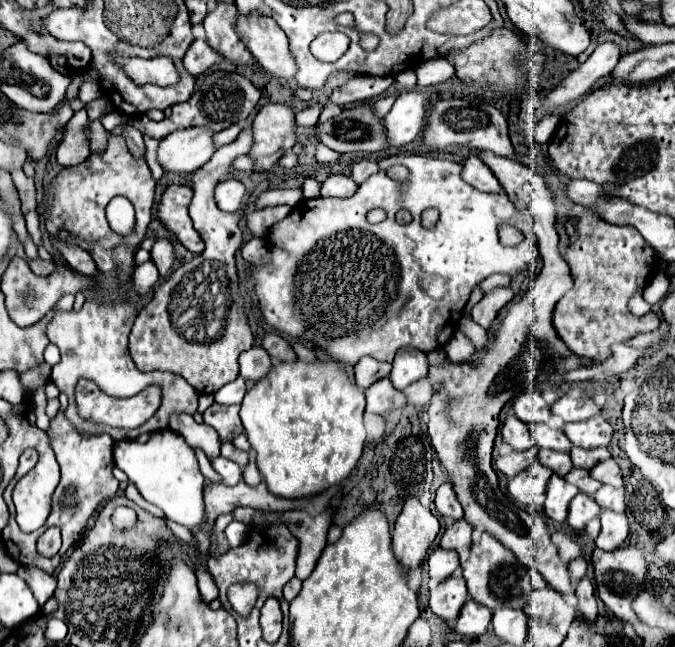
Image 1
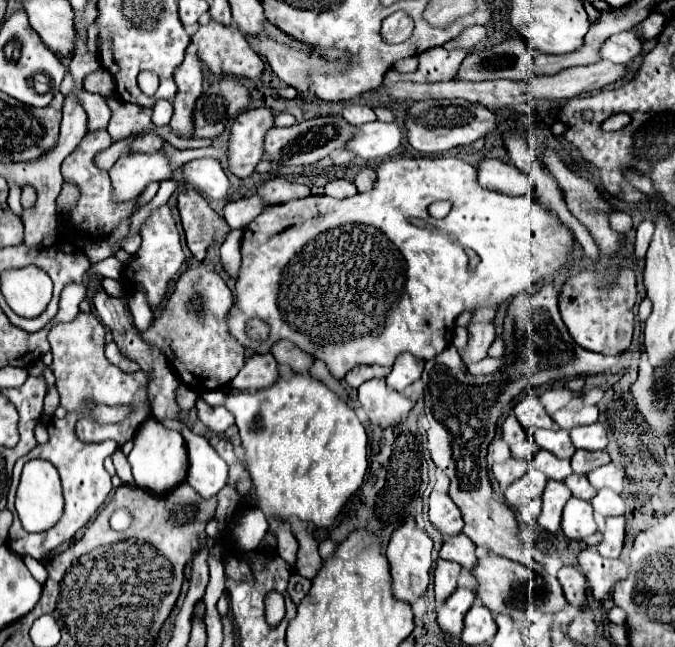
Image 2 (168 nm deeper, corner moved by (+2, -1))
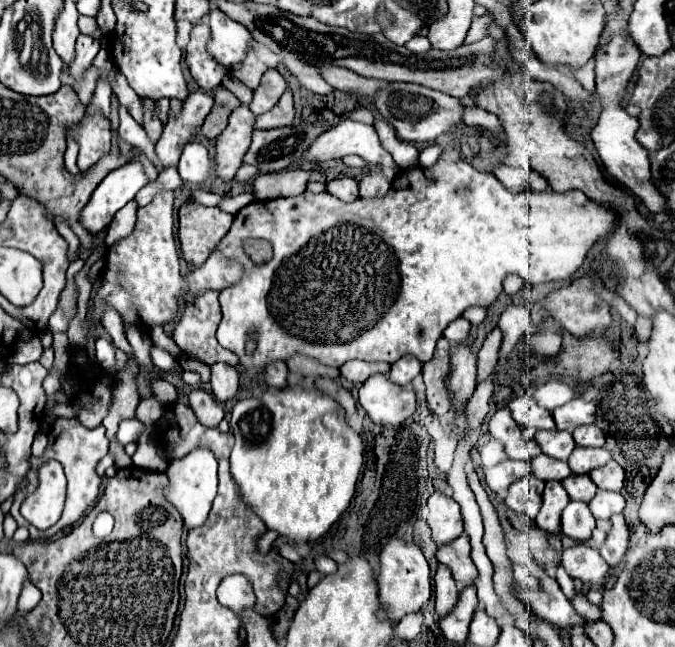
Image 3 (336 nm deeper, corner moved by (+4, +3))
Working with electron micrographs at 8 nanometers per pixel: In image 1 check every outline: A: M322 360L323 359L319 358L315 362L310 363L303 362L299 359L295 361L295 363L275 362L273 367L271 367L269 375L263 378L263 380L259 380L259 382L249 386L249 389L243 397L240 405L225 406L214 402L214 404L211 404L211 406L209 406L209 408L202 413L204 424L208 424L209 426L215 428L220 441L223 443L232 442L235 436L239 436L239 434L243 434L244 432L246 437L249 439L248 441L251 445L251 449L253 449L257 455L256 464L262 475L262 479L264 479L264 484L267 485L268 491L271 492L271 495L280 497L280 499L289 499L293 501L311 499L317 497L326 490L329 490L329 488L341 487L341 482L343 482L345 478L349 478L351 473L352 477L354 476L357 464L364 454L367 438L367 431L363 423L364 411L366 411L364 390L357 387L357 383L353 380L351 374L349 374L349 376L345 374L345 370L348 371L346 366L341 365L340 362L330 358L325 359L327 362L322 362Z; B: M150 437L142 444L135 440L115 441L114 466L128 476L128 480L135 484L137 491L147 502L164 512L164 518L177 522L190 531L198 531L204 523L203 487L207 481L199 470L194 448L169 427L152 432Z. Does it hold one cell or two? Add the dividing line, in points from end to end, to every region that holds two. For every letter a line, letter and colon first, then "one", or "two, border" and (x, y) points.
A: two, border (240, 405), (239, 416), (244, 433)
B: one

